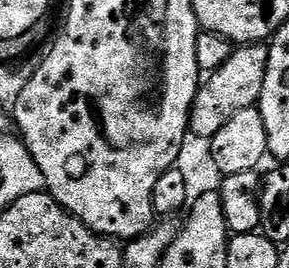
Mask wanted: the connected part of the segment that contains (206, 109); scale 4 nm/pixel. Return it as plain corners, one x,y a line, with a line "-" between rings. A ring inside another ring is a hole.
239,45
234,48
229,57
229,61
225,61
225,65
221,65
221,69
210,72
202,80
199,92
195,94
195,104
191,107
191,121
189,131
192,136
195,135
203,141
209,141
217,133
221,133
221,128
227,124
229,117
234,117
237,113
241,113
241,109
249,109
258,104
261,97
261,89
265,85
265,69
267,68
267,47
263,45

